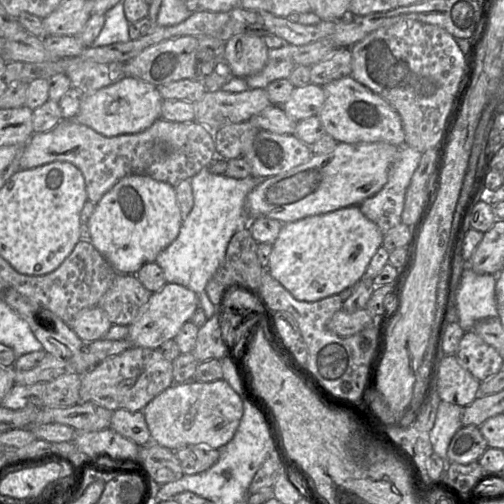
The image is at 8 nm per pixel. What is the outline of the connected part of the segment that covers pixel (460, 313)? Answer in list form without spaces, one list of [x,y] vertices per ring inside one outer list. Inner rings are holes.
[[[466,263],[456,291],[457,322],[465,331],[483,319],[497,318],[496,275],[477,274]]]

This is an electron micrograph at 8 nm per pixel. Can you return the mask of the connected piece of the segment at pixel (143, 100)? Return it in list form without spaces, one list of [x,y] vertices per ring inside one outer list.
[[[127,76],[115,84],[84,95],[74,120],[105,137],[137,134],[145,131],[161,118],[162,103],[163,99],[156,86]]]

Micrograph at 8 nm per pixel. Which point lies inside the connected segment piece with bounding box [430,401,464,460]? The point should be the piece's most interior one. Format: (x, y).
(448, 419)

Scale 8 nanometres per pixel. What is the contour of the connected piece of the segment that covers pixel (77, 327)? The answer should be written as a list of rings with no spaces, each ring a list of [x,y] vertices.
[[[95,306],[80,311],[71,324],[67,324],[83,342],[103,339],[113,325],[105,311]]]

